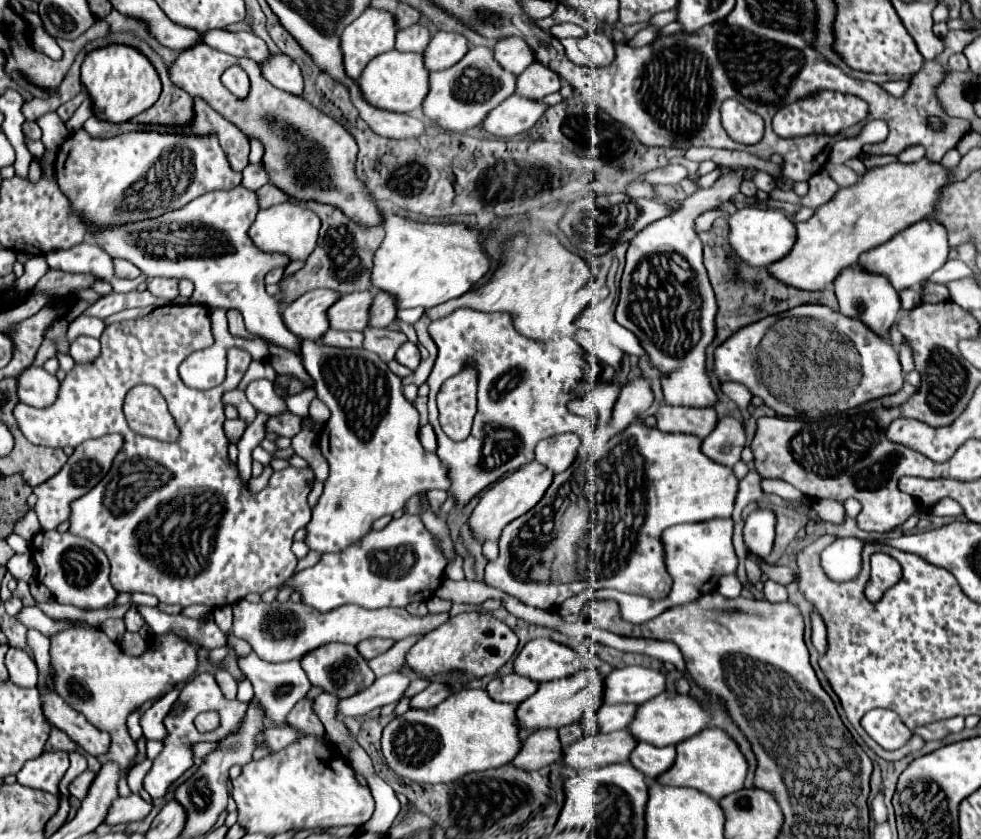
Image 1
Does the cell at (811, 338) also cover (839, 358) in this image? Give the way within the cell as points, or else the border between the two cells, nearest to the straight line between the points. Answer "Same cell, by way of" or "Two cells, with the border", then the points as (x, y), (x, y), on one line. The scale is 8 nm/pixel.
Same cell, by way of (826, 349)

